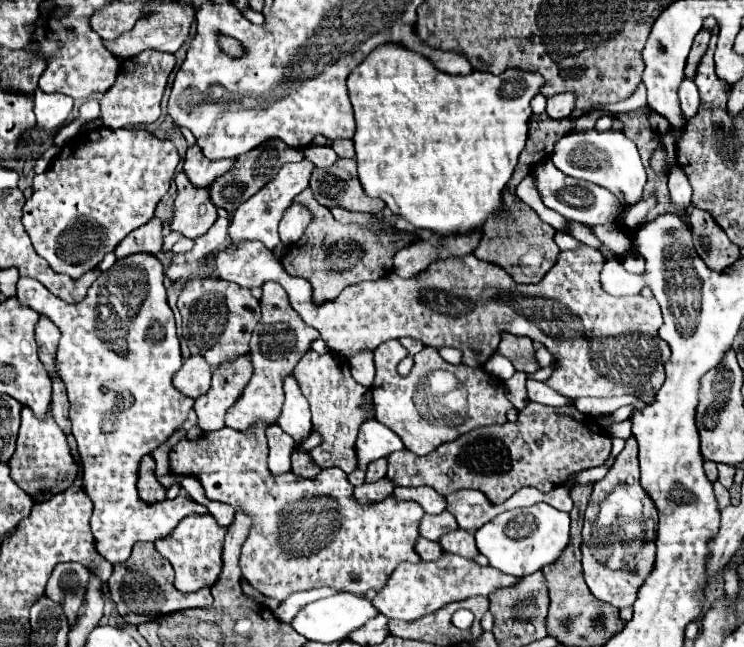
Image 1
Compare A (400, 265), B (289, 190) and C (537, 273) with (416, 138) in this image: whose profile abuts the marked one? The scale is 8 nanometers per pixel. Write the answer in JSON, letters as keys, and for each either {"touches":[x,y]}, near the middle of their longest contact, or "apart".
{"A":{"touches":[453,234]},"B":"apart","C":{"touches":[500,212]}}

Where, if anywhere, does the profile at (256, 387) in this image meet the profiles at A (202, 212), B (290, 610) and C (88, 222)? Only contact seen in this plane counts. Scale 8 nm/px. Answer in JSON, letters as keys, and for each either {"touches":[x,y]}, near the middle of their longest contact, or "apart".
{"A":"apart","B":"apart","C":"apart"}

